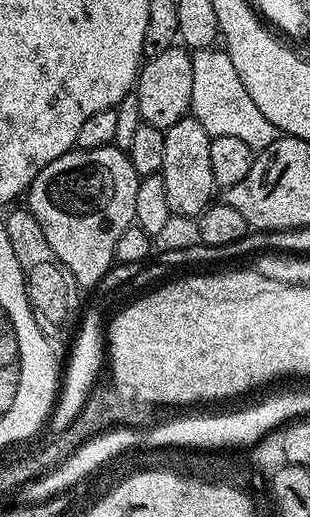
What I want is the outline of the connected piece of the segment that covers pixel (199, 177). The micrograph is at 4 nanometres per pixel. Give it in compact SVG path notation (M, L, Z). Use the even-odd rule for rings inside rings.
M189 114L171 128L165 129L165 134L164 166L161 175L168 206L175 217L196 218L205 208L209 208L215 199L216 185L212 178L212 150L210 149L212 138L204 130L204 126L200 126L200 122L196 122Z

